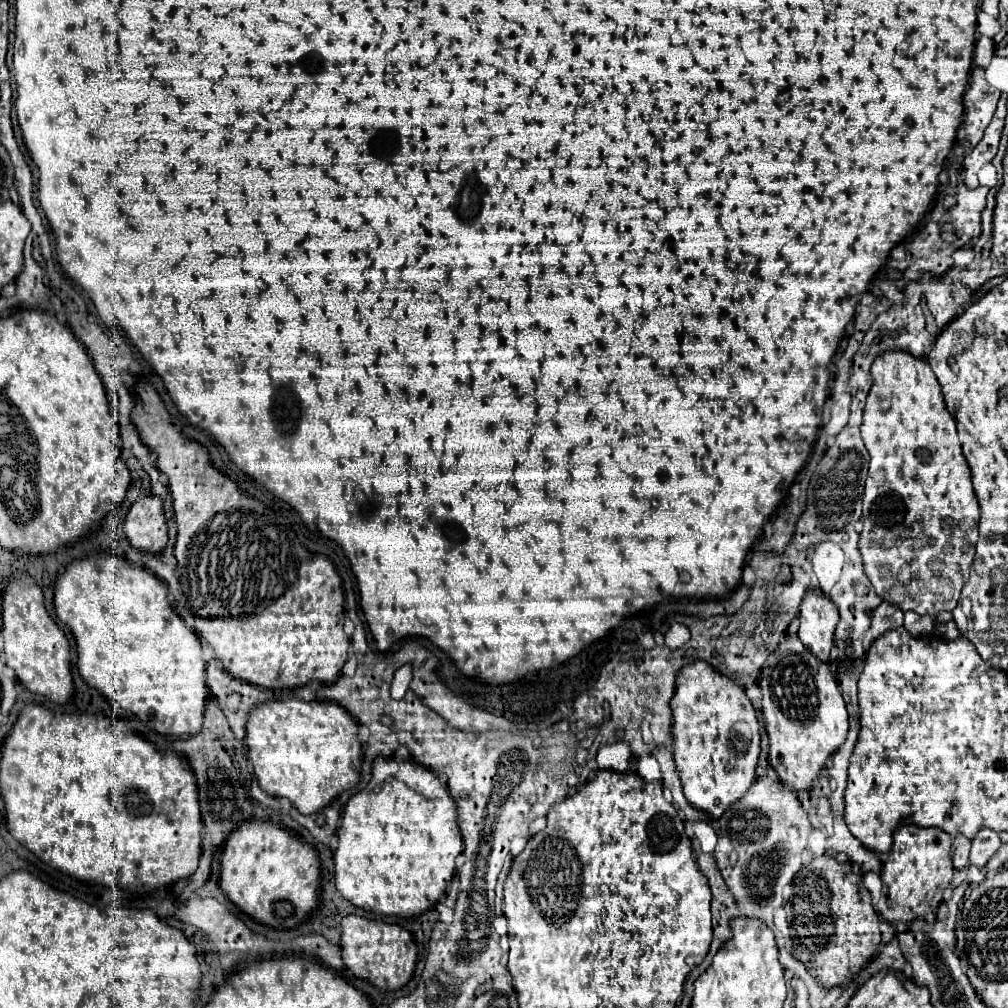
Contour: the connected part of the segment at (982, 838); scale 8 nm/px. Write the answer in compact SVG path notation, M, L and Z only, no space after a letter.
M982 828L978 830L976 838L972 840L972 850L970 850L970 864L982 868L990 858L992 854L1000 848L1000 838L998 838L998 832L990 830L990 828Z

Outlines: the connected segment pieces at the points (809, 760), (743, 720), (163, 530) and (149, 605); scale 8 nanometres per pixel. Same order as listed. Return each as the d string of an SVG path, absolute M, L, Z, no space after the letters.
M786 636L762 668L762 716L770 740L770 762L778 778L792 790L810 790L826 760L848 734L848 710L838 682L826 662L818 662L798 636Z
M698 660L678 672L672 714L674 762L678 766L684 796L694 808L710 814L710 818L720 818L730 804L746 794L756 778L760 728L752 702L742 686Z
M154 494L140 496L126 520L124 520L124 534L134 548L146 552L160 552L168 542L168 526L162 508L162 498Z
M88 554L72 560L66 572L58 574L54 606L58 618L76 638L78 668L90 686L104 694L113 706L138 716L154 732L168 736L198 732L208 696L208 686L204 680L206 662L202 660L196 632L190 632L184 620L172 610L168 602L168 588L158 576L112 554Z

